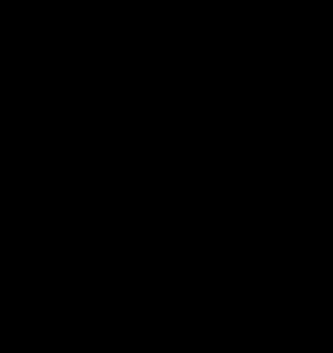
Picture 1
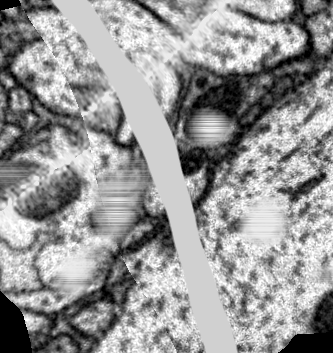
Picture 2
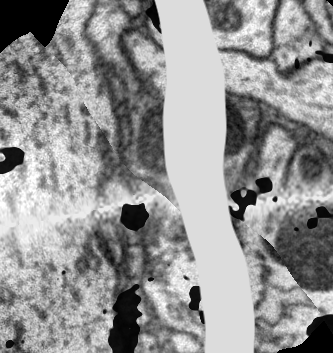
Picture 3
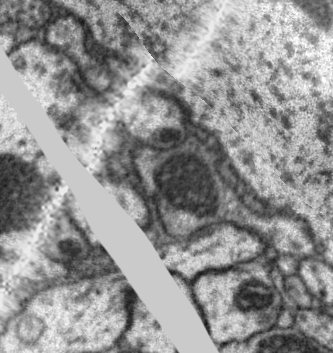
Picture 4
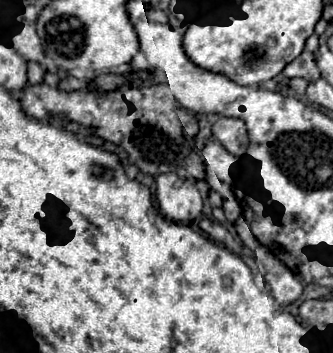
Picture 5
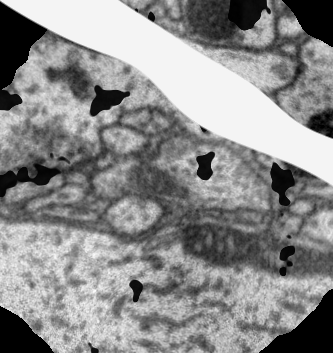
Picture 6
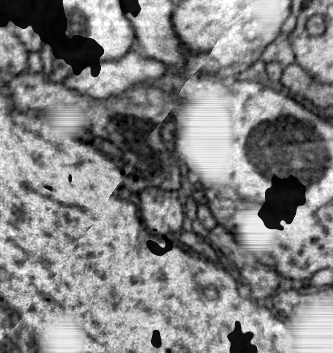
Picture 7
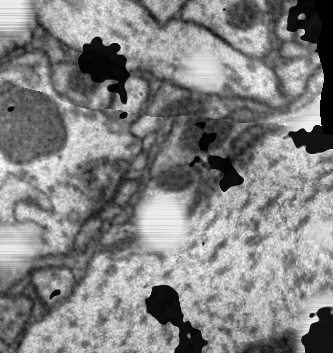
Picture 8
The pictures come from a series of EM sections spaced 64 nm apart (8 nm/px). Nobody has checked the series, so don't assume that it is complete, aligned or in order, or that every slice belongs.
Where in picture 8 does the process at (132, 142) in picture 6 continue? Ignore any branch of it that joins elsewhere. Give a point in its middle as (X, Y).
(131, 94)

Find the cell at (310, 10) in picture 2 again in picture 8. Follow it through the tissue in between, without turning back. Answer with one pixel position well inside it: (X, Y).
(290, 50)

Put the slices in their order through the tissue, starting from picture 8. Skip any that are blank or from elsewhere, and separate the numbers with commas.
8, 2, 3, 4, 7, 5, 6

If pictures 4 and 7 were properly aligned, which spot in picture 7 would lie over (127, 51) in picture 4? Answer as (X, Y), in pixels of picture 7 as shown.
(198, 262)

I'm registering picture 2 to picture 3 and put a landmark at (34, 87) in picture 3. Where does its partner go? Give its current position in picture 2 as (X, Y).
(322, 137)

